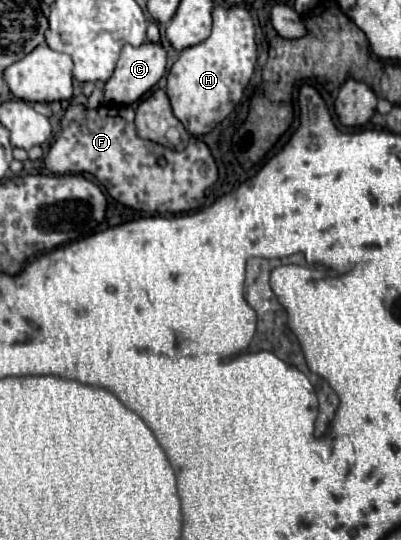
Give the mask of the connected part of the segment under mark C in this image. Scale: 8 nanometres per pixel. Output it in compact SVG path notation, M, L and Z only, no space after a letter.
M144 43L140 47L124 45L122 53L120 53L120 59L116 63L114 75L104 85L104 103L132 105L146 91L150 91L160 81L160 77L164 73L166 73L166 51L162 49L162 45L154 45L154 43Z

